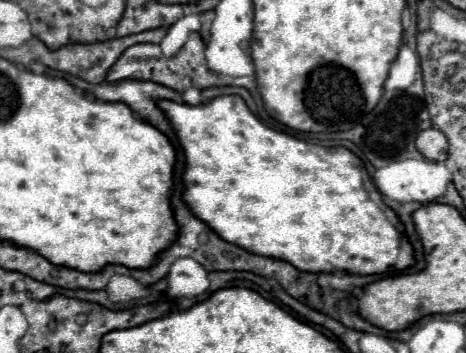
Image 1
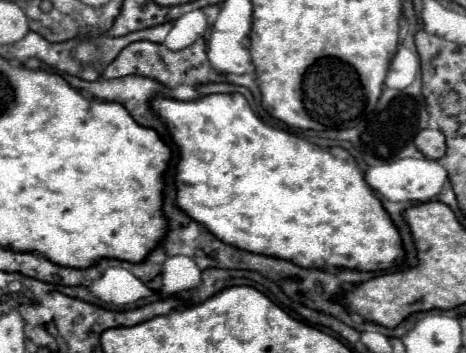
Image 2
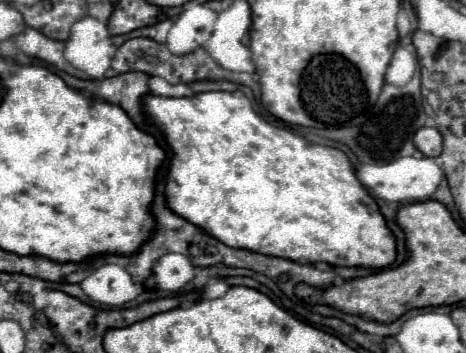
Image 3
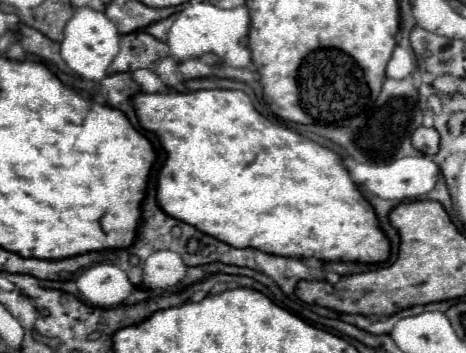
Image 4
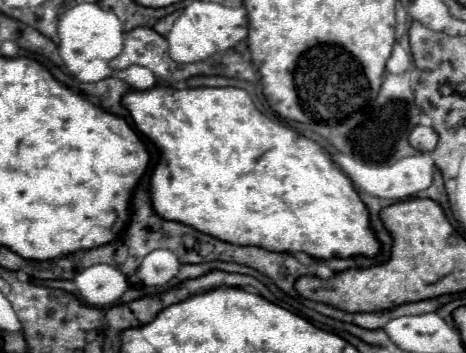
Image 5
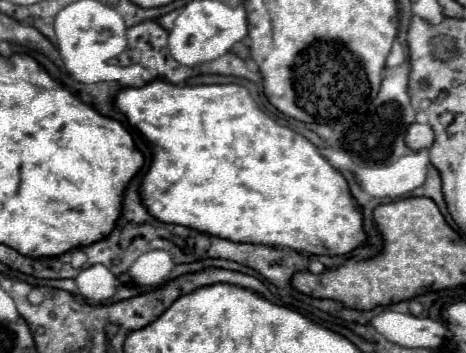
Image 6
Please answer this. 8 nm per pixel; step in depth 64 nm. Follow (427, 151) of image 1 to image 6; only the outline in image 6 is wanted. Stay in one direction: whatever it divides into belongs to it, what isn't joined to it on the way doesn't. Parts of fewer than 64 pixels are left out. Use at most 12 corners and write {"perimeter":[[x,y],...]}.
{"perimeter":[[410,124],[404,140],[412,150],[426,150],[434,142],[428,124]]}

